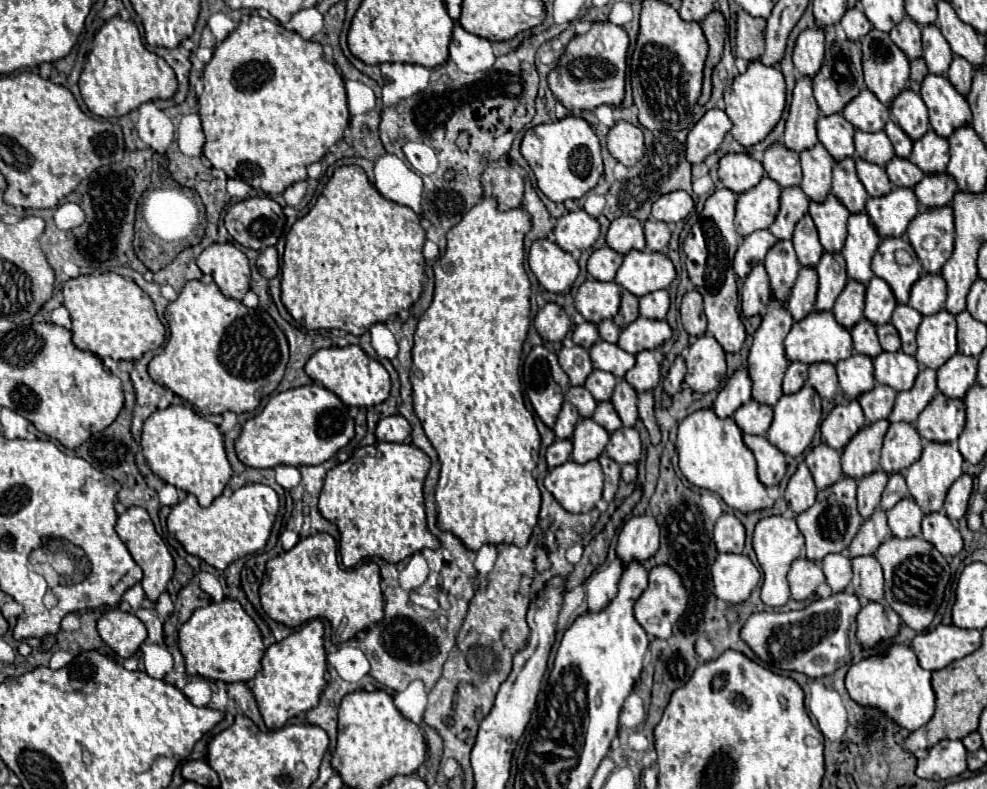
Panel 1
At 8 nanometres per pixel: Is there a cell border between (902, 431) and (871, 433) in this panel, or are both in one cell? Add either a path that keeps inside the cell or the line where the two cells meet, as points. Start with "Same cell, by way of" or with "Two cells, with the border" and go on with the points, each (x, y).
Two cells, with the border (881, 469), (881, 445), (883, 445), (884, 436), (888, 431), (889, 423)

